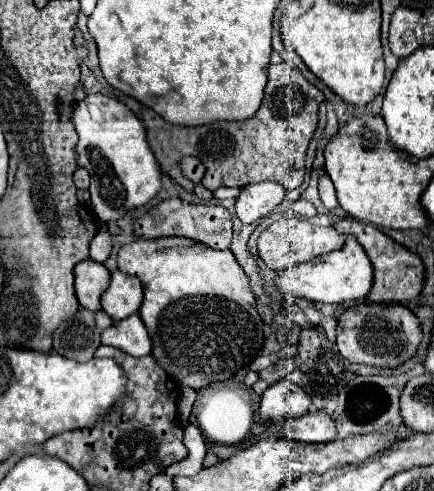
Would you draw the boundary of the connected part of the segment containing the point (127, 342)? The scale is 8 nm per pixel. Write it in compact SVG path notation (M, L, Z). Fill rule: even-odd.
M132 314L106 328L102 332L102 344L116 346L130 356L148 356L152 352L152 340L138 314Z

